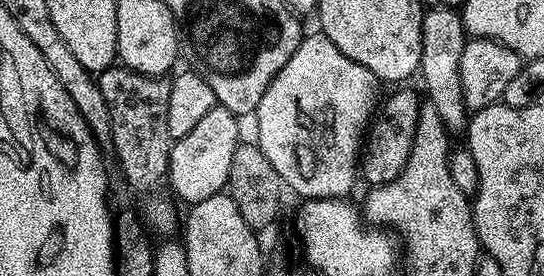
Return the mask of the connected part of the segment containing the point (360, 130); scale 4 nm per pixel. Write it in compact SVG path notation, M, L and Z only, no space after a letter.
M304 35L297 50L293 50L293 58L285 62L265 94L261 94L261 102L253 113L254 139L290 191L292 188L303 200L341 200L352 195L351 187L361 164L361 145L377 111L379 88L381 81L365 66L341 54L328 36Z

